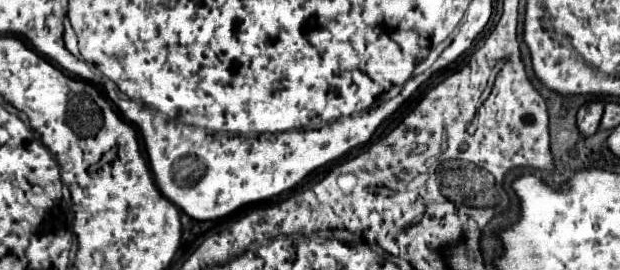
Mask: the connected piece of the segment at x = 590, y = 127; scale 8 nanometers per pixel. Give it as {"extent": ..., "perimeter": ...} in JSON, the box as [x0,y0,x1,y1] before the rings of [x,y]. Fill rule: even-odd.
{"extent":[577,102,603,138],"perimeter":[[[587,102],[585,106],[579,108],[579,112],[577,112],[577,128],[579,128],[583,138],[589,138],[599,130],[601,114],[603,114],[603,102]]]}

